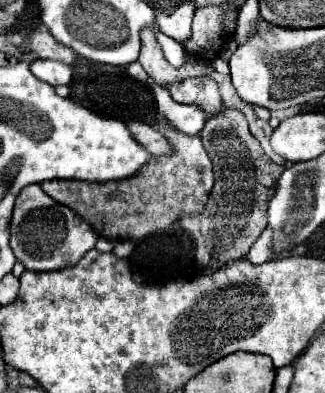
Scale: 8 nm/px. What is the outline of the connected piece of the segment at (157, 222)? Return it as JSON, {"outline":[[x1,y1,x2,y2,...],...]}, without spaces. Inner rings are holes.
{"outline":[[156,118,160,134,168,138,172,154,152,156,152,162,144,170,138,170,132,178,112,182,84,182,84,180,48,180,42,182,42,190,56,202,76,210,98,236,114,240,138,240,146,234,168,230,182,214,202,212,208,194,214,184,212,162,200,142,200,136,180,134,172,130,164,118],[140,212,140,214,138,214]]}

